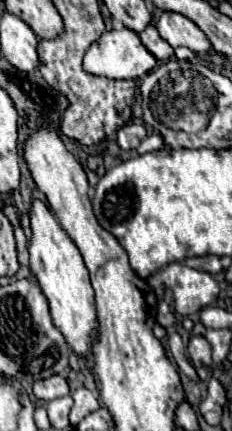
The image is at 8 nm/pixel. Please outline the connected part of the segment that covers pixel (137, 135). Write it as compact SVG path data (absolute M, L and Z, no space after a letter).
M128 123L118 129L118 145L122 149L136 151L142 139L146 139L146 129L140 123Z

